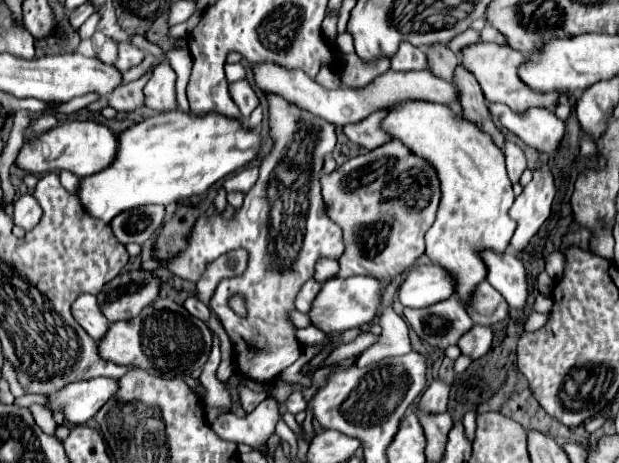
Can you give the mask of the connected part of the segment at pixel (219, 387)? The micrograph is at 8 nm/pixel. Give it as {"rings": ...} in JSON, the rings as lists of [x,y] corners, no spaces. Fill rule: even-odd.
{"rings":[[[218,339],[212,345],[212,353],[200,373],[200,383],[206,387],[206,407],[214,407],[214,409],[230,409],[232,407],[232,395],[226,389],[226,385],[216,377],[216,369],[220,363],[220,347],[218,347]]]}

